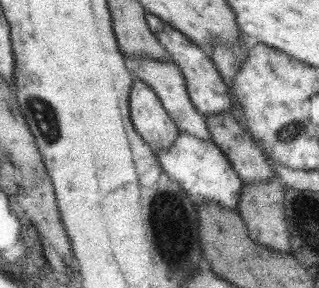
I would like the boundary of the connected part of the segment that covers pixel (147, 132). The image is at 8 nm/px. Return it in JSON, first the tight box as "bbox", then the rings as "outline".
{"bbox":[129,78,179,152],"outline":[[[133,78],[129,93],[129,116],[135,132],[154,152],[173,146],[179,130],[162,108],[155,92],[143,81]]]}

